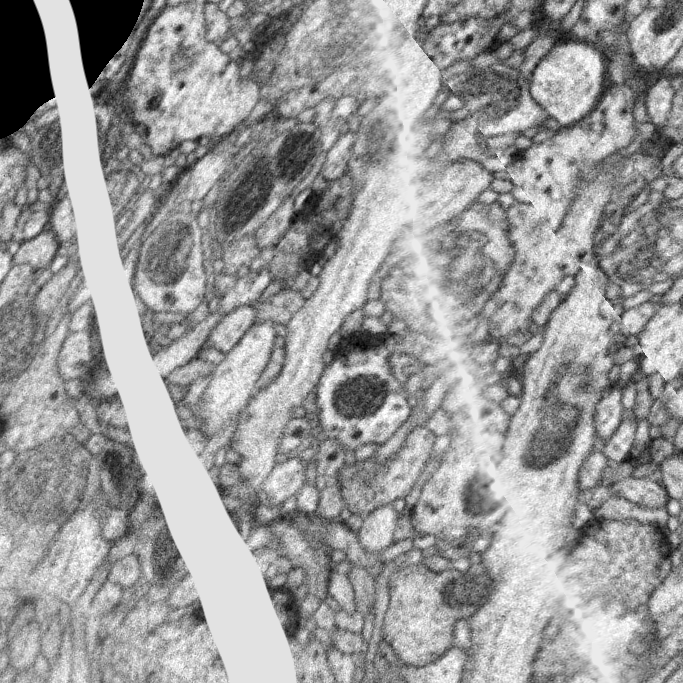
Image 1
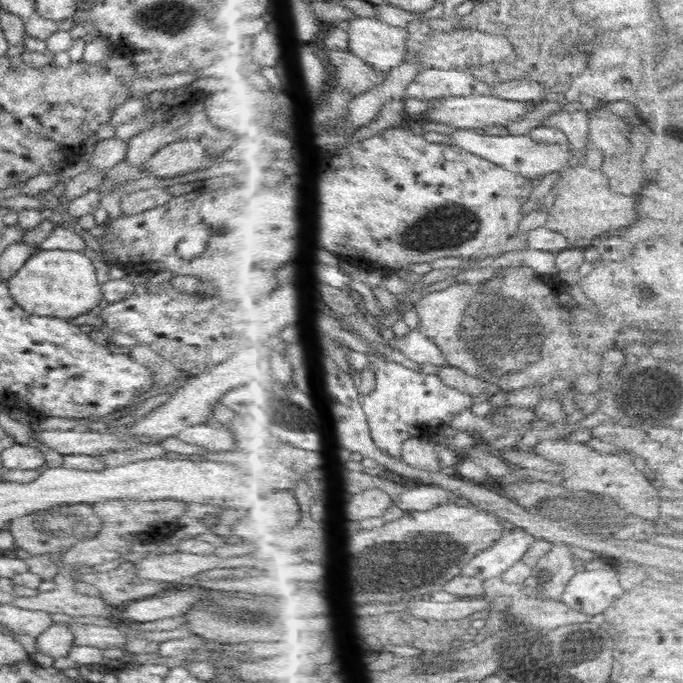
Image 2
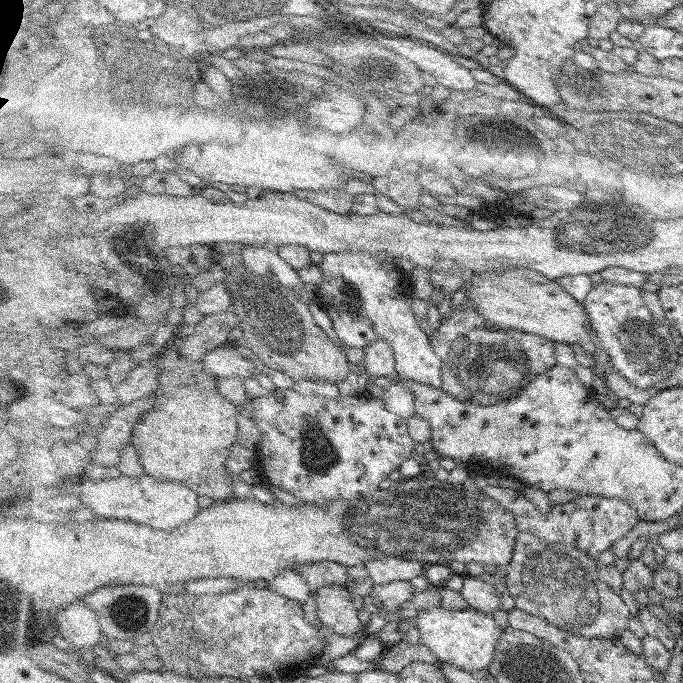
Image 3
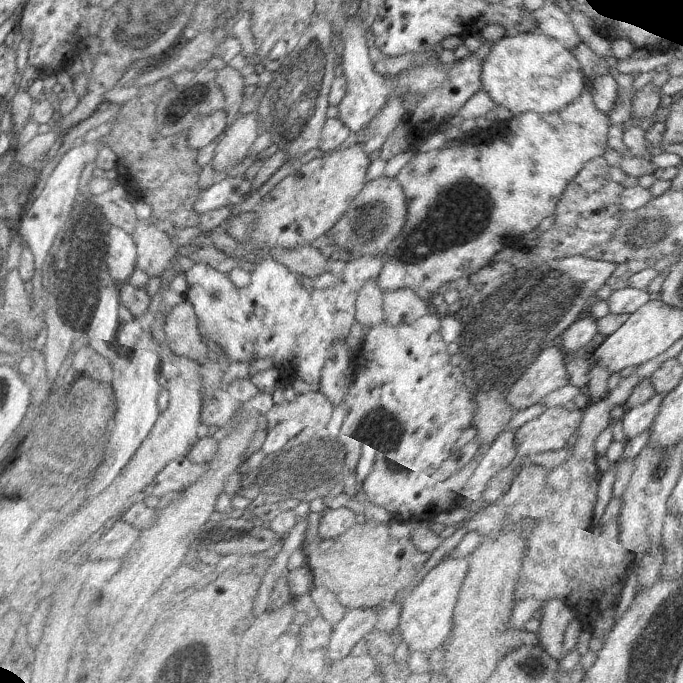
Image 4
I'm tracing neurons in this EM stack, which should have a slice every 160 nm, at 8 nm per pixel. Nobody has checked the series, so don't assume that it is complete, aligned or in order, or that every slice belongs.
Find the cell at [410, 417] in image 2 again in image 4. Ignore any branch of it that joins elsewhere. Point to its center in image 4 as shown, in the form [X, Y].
[294, 326]

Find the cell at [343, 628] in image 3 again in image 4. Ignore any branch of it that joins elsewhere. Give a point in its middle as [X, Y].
[553, 427]

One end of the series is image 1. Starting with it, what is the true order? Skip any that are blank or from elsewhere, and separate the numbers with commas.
1, 3, 4, 2

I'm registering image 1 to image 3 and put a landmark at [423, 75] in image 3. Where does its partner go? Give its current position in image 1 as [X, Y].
[179, 226]

